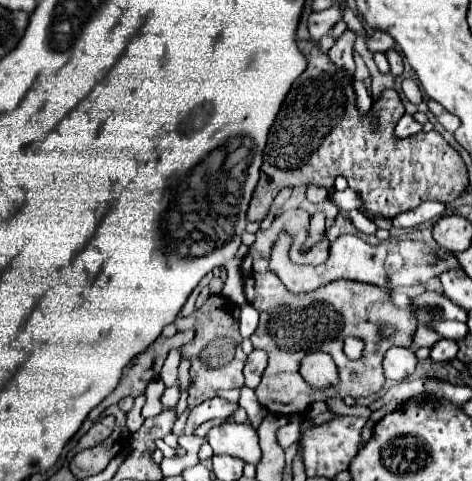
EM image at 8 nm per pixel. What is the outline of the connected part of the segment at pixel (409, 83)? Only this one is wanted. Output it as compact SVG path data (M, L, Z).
M411 78L402 82L402 90L405 97L413 104L419 104L422 100L422 93L419 85Z

